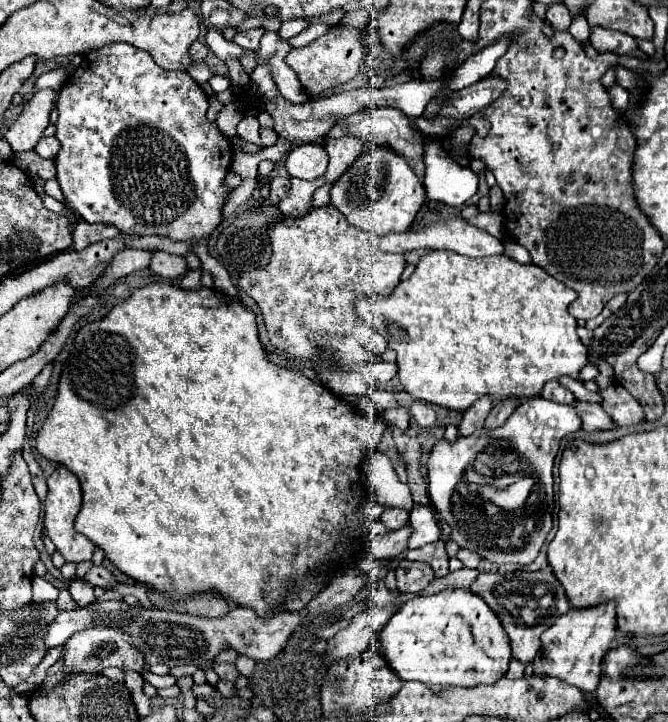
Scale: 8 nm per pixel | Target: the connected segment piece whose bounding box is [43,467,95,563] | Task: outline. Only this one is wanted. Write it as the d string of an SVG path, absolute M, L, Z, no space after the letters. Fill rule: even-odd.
M59 467L47 479L47 485L49 485L49 493L47 493L47 499L45 499L45 517L43 517L47 537L55 543L57 551L65 557L65 561L69 561L69 563L91 561L95 545L85 535L81 535L73 529L73 521L75 521L79 507L81 507L81 487L79 487L77 475L71 473L67 467Z

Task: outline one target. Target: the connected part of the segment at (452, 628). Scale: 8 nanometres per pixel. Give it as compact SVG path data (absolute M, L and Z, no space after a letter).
M443 589L435 595L417 595L405 601L381 631L379 645L387 663L401 681L421 681L431 687L473 687L481 683L495 683L507 671L511 661L509 637L505 637L501 621L497 621L493 609L489 609L477 593L469 593L469 589Z

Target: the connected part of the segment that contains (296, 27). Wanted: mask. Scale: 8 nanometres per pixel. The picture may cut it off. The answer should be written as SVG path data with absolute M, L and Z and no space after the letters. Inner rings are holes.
M305 17L289 19L289 21L285 21L285 23L281 25L281 29L279 29L279 35L283 33L283 37L287 39L287 37L289 37L289 33L291 33L291 37L295 37L295 35L297 35L297 33L301 33L303 29L307 29L307 25L309 25L309 19L305 19Z

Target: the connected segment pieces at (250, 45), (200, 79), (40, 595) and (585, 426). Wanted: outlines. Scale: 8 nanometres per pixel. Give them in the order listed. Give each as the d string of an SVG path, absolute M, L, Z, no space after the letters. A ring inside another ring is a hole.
M257 27L257 29L249 29L249 31L241 31L241 33L237 33L235 35L235 43L237 45L241 45L241 47L245 47L245 49L257 49L259 47L259 41L261 41L261 37L263 37L263 33L265 33L265 29L263 27Z
M195 61L189 69L187 69L187 73L197 81L197 83L207 83L209 81L209 77L211 77L211 69L201 61Z
M33 577L33 601L41 603L41 601L55 601L59 597L59 589L53 587L49 581L41 579L41 577Z
M575 399L573 409L577 409L577 415L581 417L581 429L587 431L587 433L597 431L597 429L611 429L613 427L611 417L597 403Z

